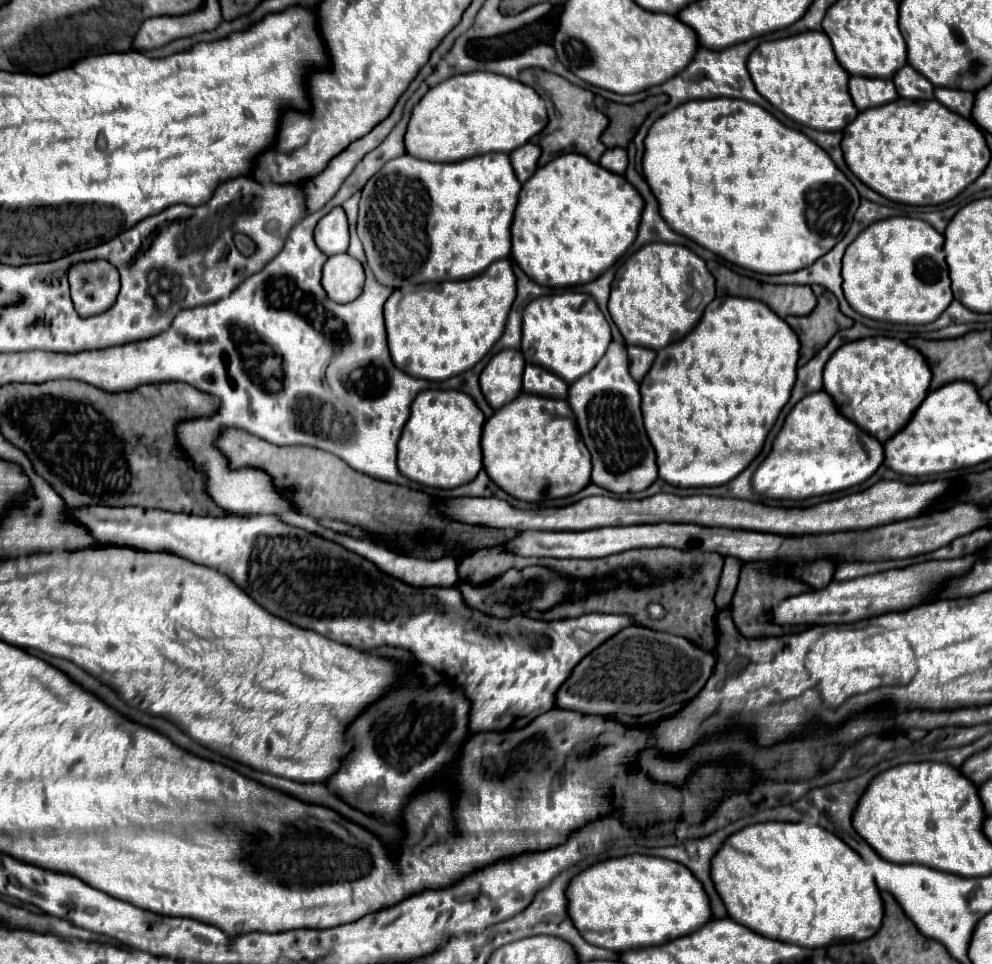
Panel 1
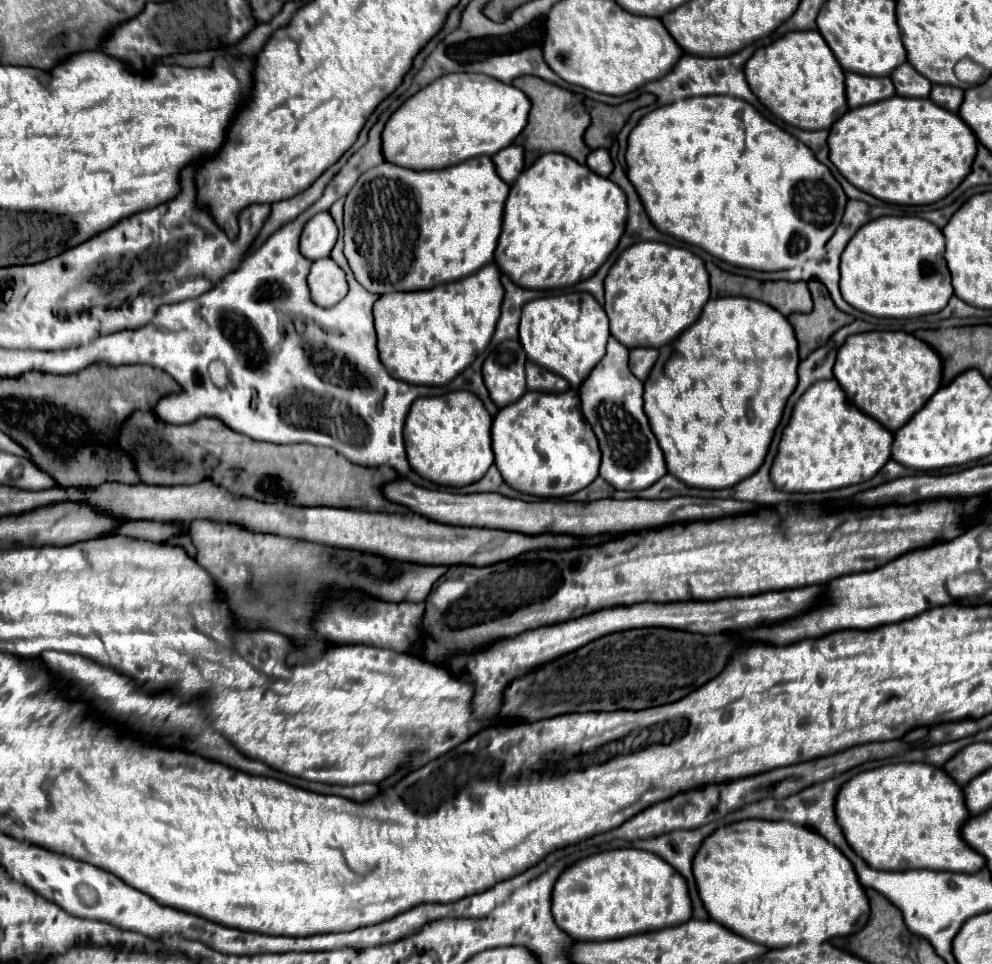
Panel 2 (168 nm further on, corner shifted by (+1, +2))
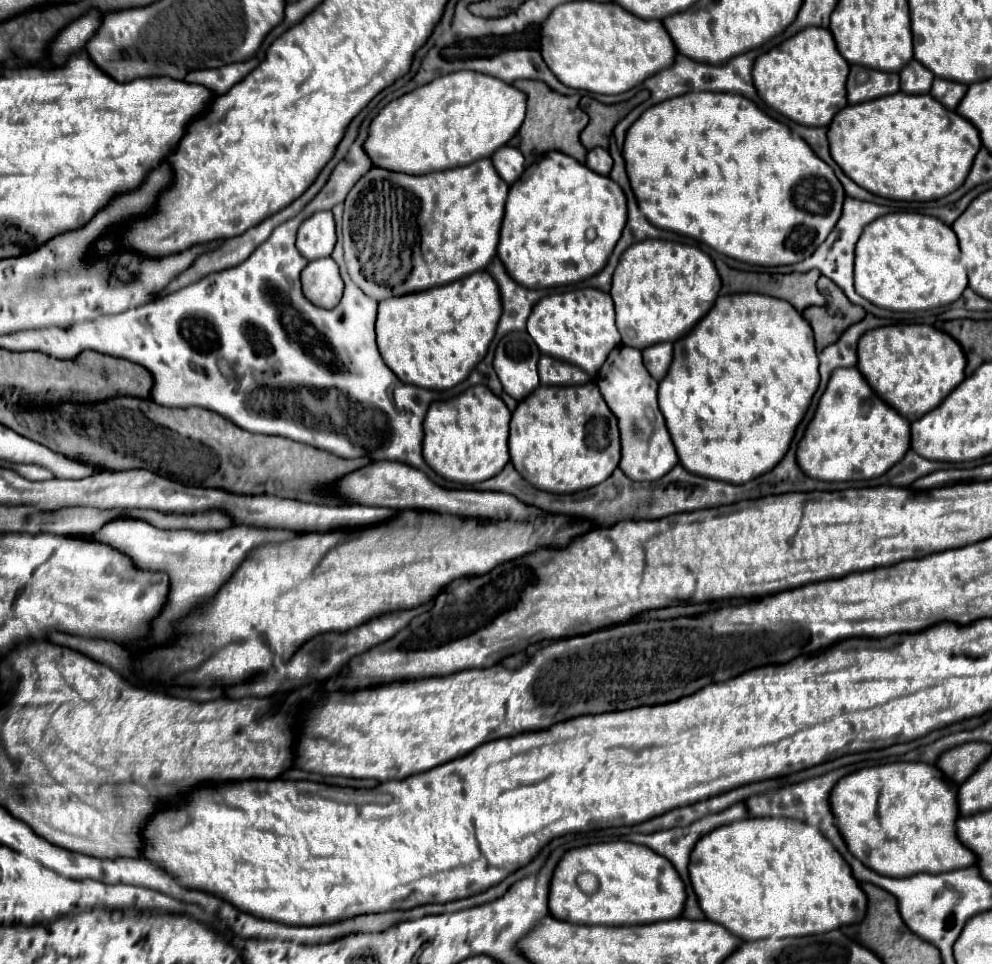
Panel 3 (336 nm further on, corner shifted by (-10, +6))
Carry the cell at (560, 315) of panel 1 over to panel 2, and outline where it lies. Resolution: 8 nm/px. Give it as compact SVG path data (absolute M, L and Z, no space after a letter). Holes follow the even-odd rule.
M588 292L536 298L522 308L520 344L524 346L528 360L552 370L554 374L560 374L570 382L572 388L578 388L590 370L602 360L608 338L608 316Z

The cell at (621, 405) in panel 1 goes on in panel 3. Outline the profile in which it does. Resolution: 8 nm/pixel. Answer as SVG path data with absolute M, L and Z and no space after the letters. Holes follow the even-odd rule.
M617 346L615 350L611 350L607 360L603 362L595 382L607 406L611 406L611 412L619 418L621 454L623 454L619 468L629 478L635 478L635 480L653 482L663 478L663 474L667 474L667 470L671 470L671 466L675 466L679 460L665 426L665 418L657 406L659 382L643 366L641 352L629 346Z

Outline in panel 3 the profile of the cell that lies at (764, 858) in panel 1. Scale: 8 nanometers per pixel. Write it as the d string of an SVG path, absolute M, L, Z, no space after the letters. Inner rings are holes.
M747 818L715 828L713 832L705 834L695 844L695 848L691 852L691 860L689 860L689 878L691 878L691 886L693 886L695 894L697 894L699 906L703 910L703 914L707 916L707 920L721 924L723 928L727 928L733 936L737 936L741 940L761 940L761 938L787 938L787 936L823 934L827 930L835 930L835 928L841 928L845 924L857 924L857 922L861 922L863 916L865 916L865 910L867 910L867 896L859 888L859 884L853 878L851 868L847 866L847 862L843 860L843 856L831 846L831 842L827 842L827 838L823 838L823 834L819 834L819 830L815 830L813 826L809 826L805 822L789 820L789 818Z

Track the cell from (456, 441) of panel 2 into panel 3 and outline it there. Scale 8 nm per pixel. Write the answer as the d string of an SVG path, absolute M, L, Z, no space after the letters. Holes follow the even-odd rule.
M473 386L451 400L433 402L423 422L423 458L445 480L459 484L489 480L509 462L509 420L509 408L487 386Z

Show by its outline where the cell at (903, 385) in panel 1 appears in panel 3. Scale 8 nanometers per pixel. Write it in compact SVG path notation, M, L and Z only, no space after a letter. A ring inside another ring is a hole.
M927 324L875 328L859 340L857 368L871 388L909 422L937 408L963 380L967 358L949 334Z

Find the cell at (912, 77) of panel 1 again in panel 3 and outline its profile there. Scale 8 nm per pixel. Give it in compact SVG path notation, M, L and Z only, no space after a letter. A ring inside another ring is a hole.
M911 60L909 64L905 64L899 70L899 78L901 78L901 92L905 92L905 94L927 94L931 90L931 82L935 76L931 74L931 70L921 66L921 62Z

